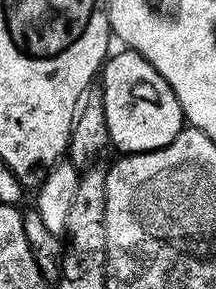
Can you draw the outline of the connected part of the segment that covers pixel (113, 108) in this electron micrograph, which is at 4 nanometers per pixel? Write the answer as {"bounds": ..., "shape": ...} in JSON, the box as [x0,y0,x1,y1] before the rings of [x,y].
{"bounds":[102,48,185,154],"shape":[[[125,48],[124,53],[113,52],[102,66],[102,88],[104,90],[104,106],[106,107],[106,127],[108,140],[113,146],[120,148],[121,154],[149,153],[155,149],[166,147],[185,128],[184,112],[166,79],[140,53]]]}

